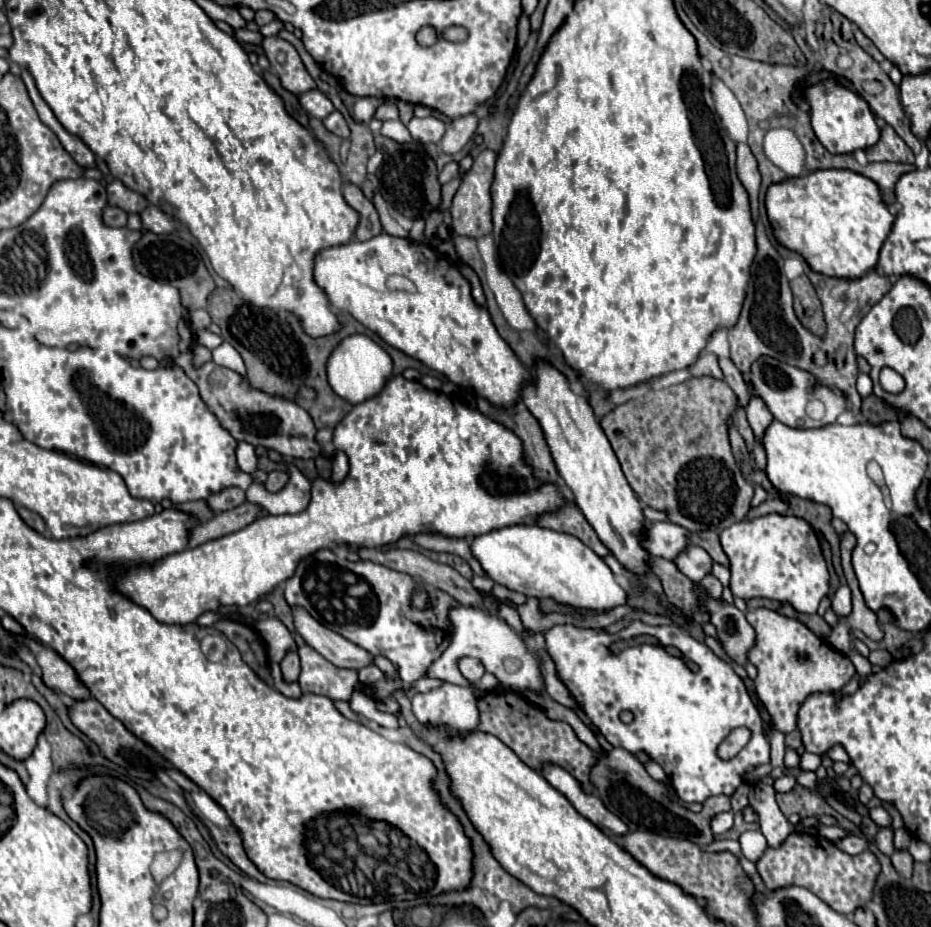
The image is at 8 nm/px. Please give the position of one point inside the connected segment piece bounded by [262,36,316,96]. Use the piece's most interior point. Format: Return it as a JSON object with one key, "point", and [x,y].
{"point":[286,62]}

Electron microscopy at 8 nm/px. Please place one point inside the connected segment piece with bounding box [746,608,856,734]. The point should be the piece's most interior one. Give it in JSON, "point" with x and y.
{"point":[785,679]}

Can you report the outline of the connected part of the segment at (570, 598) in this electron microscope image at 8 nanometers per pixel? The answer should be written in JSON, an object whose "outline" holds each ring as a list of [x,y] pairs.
{"outline":[[[536,524],[506,526],[476,536],[472,540],[472,552],[496,584],[524,596],[552,598],[558,604],[594,612],[608,612],[616,606],[624,606],[628,598],[628,594],[614,580],[606,562],[572,534],[540,528]]]}

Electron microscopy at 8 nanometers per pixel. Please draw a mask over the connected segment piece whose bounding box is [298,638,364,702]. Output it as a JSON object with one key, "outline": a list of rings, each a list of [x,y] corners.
{"outline":[[[302,638],[298,640],[298,656],[302,662],[298,684],[304,694],[312,692],[312,694],[326,696],[334,702],[336,700],[350,702],[354,692],[364,690],[364,686],[360,686],[358,680],[358,670],[334,666],[324,656],[320,656],[314,648],[302,642]]]}

